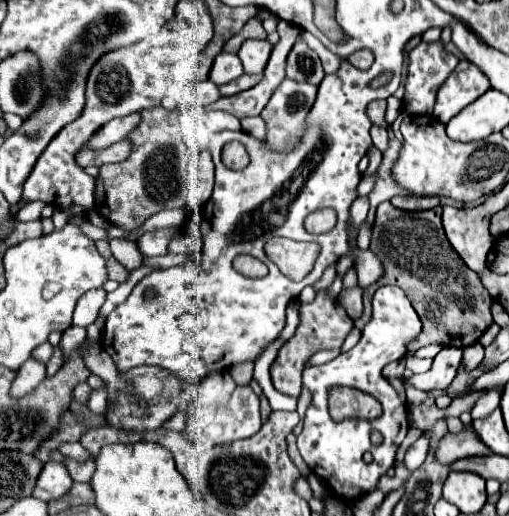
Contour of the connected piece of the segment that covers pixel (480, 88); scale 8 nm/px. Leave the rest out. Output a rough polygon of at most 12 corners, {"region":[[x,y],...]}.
{"region":[[461,60],[437,94],[433,116],[447,124],[491,86]]}

